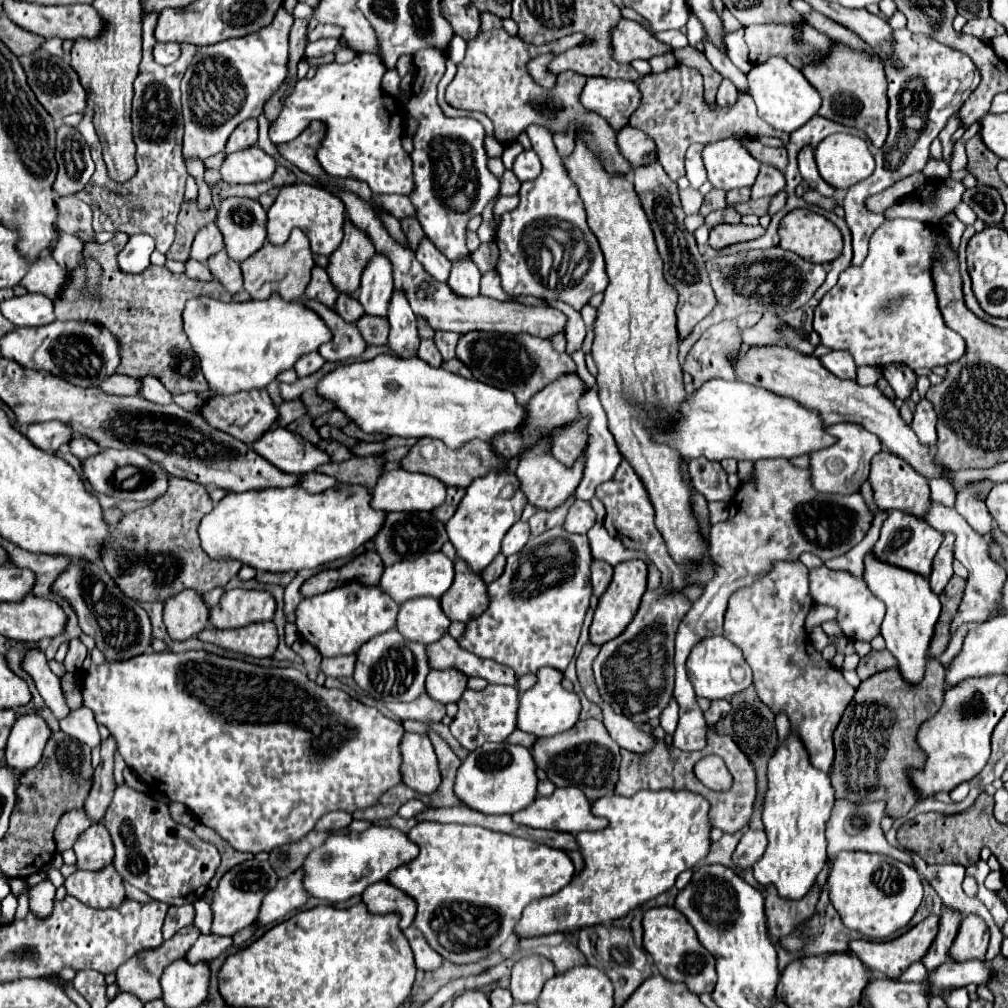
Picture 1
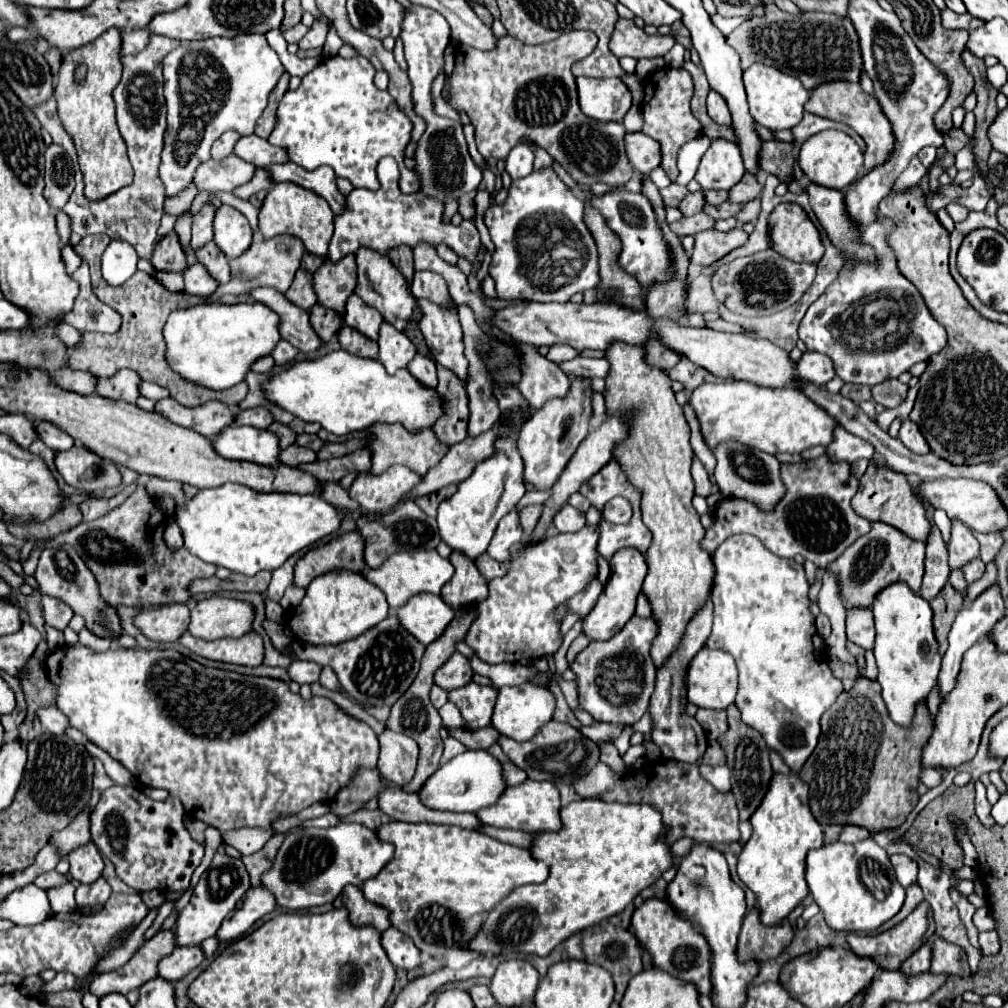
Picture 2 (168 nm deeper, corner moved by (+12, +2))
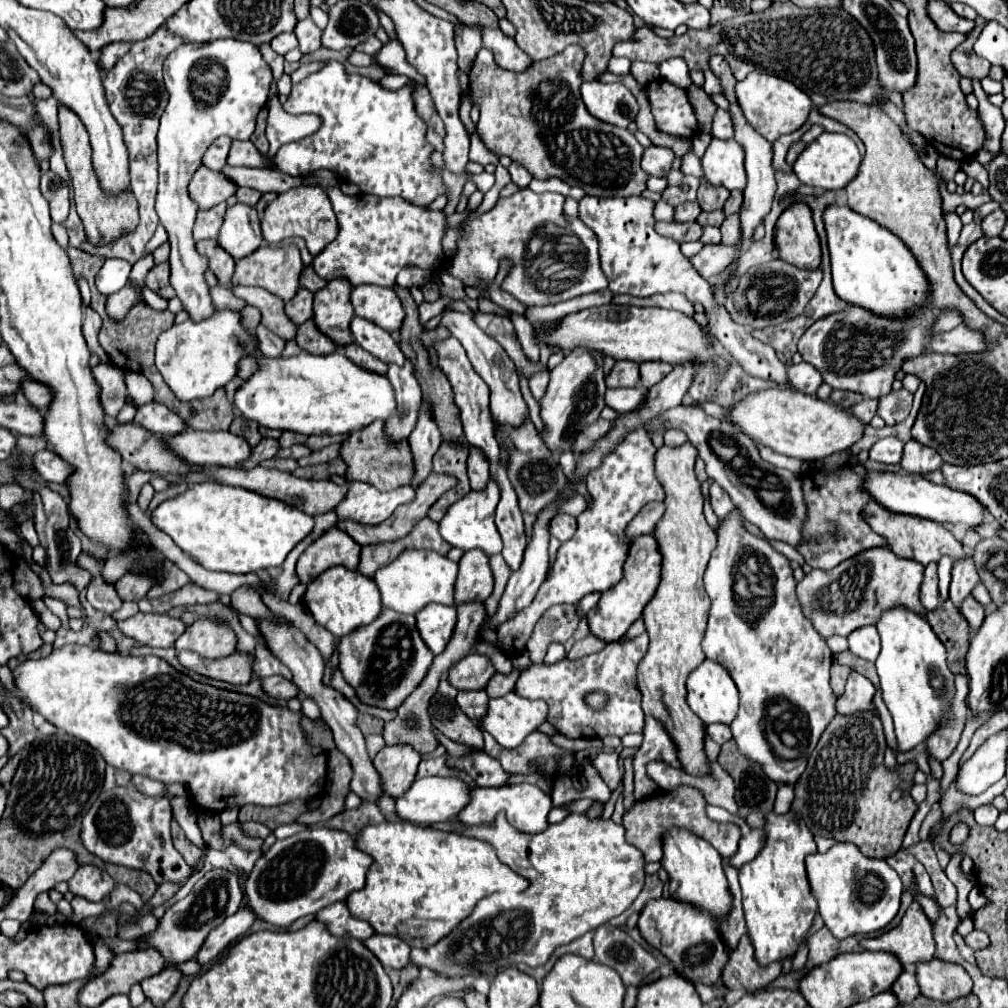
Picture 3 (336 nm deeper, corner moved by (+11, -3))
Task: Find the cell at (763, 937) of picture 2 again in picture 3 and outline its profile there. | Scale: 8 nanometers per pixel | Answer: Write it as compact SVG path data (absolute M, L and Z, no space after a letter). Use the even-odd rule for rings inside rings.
M743 935L737 949L731 953L725 965L721 979L723 979L723 985L731 991L741 989L745 993L755 993L767 987L771 981L775 981L779 973L781 973L781 963L759 967L753 961L753 945L749 937Z

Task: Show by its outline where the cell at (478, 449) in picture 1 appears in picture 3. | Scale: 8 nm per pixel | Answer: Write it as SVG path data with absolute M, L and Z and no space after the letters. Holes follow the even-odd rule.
M373 421L369 427L357 431L357 433L349 433L347 439L341 443L341 459L347 465L347 473L345 479L349 481L365 481L373 487L377 487L379 491L393 491L401 485L409 485L411 477L413 477L413 459L411 459L411 451L409 445L391 445L385 437L383 437L383 421Z

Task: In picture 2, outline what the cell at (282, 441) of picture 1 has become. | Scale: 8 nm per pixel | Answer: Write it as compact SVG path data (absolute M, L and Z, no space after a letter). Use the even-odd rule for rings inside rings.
M232 424L212 440L216 452L230 460L248 460L264 466L280 462L280 440L274 432L258 430L252 426Z

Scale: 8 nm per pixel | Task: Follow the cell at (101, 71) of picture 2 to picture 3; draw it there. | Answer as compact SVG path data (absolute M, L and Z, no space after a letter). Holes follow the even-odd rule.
M59 107L59 131L61 131L61 149L65 157L67 171L73 181L73 199L77 215L83 221L87 241L91 245L107 245L117 241L117 237L123 237L125 233L131 233L137 227L139 213L137 213L137 201L133 193L123 193L117 199L107 199L99 187L99 181L95 177L93 165L91 165L91 145L85 125L79 121L79 117L73 115L67 107Z

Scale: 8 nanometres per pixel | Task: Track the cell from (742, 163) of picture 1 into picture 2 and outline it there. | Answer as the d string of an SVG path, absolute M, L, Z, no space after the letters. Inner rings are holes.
M724 138L712 140L710 148L700 160L696 182L702 190L712 190L712 186L734 186L744 174L744 160L740 148Z

